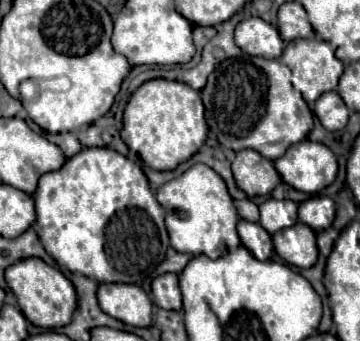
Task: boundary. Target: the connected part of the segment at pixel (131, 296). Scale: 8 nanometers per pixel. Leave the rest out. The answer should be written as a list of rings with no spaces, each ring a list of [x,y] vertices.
[[[102,283],[98,287],[98,303],[106,315],[126,325],[152,325],[152,301],[146,295],[146,291],[138,285]]]

